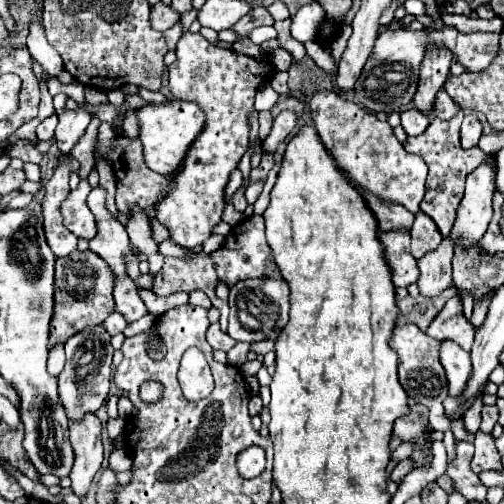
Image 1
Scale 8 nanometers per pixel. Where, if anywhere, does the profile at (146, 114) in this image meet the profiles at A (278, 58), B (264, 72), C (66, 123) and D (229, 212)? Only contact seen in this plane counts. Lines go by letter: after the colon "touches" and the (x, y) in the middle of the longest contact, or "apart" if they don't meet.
A: apart
B: touches (198, 132)
C: apart
D: apart

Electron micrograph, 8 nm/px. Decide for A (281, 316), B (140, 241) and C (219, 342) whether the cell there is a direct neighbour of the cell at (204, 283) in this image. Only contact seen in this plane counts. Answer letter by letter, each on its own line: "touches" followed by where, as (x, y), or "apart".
A: touches (228, 316)
B: touches (161, 267)
C: touches (221, 327)

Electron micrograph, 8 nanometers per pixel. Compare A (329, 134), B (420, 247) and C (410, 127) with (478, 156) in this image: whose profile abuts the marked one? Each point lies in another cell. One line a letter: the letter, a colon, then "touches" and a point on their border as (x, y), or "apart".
A: touches (427, 168)
B: touches (433, 222)
C: touches (424, 130)

